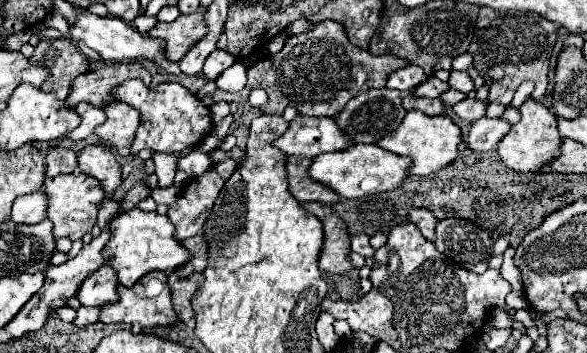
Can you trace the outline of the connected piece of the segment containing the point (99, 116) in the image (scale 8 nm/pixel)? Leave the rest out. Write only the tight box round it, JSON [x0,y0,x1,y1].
[67,102,103,140]

